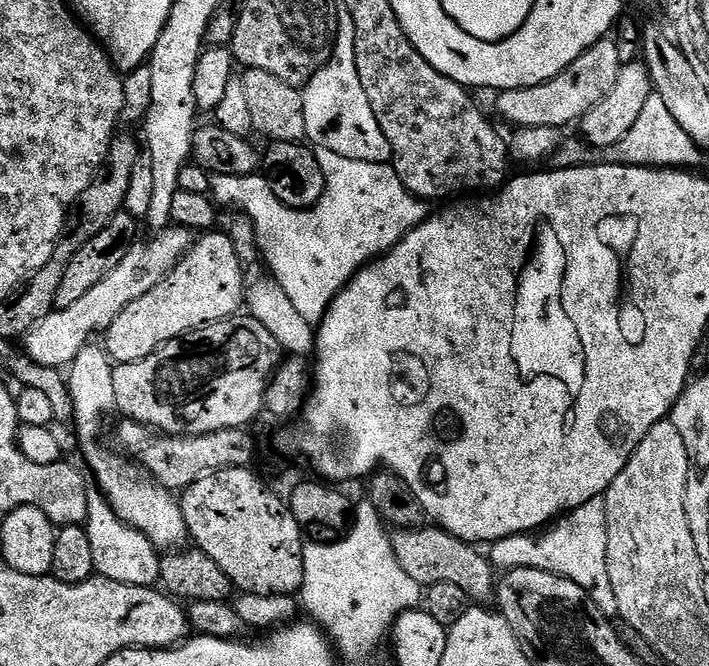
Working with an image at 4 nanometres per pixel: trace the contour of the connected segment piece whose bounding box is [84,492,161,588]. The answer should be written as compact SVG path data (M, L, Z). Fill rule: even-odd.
M100 492L89 493L87 518L84 523L90 547L93 548L95 573L119 584L155 587L160 580L160 556L153 544L136 528L118 518L109 506L107 497Z

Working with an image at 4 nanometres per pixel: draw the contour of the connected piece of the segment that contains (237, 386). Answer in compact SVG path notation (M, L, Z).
M237 314L227 320L219 320L217 324L197 328L179 340L169 340L138 362L116 364L112 369L116 407L121 417L165 432L167 436L202 436L218 430L247 429L248 423L264 412L268 383L281 363L282 349L274 334L270 334L270 330L266 330L266 326L251 314Z

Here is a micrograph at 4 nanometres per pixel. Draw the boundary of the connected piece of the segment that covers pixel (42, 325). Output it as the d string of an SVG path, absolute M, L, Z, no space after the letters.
M182 227L165 231L162 239L164 245L157 252L152 244L137 243L129 247L123 264L118 265L106 278L102 278L102 282L98 282L90 290L79 293L75 299L68 302L73 304L66 305L64 309L61 307L59 310L53 310L45 320L34 325L26 337L28 359L44 368L64 370L71 366L74 358L78 358L78 354L95 337L92 335L95 332L103 333L114 322L114 318L118 318L118 314L127 304L146 295L152 289L152 285L157 283L156 272L171 270L194 243L193 233Z

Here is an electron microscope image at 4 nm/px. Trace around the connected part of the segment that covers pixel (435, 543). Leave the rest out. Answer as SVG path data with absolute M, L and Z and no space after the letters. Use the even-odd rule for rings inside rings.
M421 526L417 529L399 529L391 535L392 549L395 558L398 559L398 566L414 582L422 588L429 588L442 583L456 586L468 596L469 601L476 604L486 604L488 600L492 600L496 589L496 574L489 559L477 547L467 544L458 539L456 536L450 535L438 526Z

